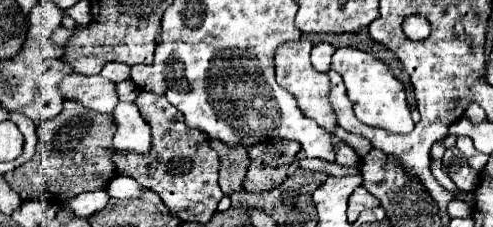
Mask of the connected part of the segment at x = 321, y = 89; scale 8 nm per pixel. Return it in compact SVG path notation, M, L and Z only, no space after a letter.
M297 40L297 42L285 42L277 48L275 52L275 70L277 70L277 84L283 86L287 92L291 92L297 102L301 112L315 120L323 130L327 130L329 134L333 134L337 130L337 116L335 110L329 102L329 76L323 72L317 72L311 66L309 60L309 52L311 52L313 44L309 40Z

